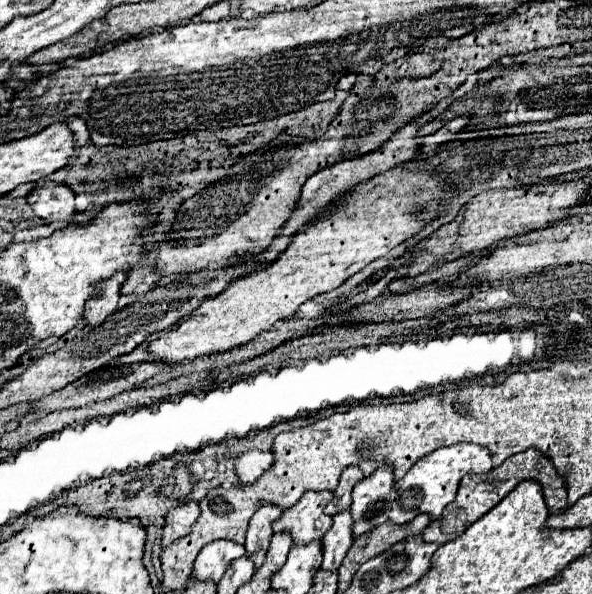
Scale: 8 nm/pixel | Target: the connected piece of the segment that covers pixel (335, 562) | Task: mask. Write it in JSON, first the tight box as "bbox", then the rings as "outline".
{"bbox":[321,511,353,571],"outline":[[[341,511],[341,513],[337,513],[333,517],[331,529],[321,539],[321,551],[323,551],[321,571],[337,571],[337,567],[345,559],[351,543],[353,543],[353,537],[351,537],[351,513]]]}

